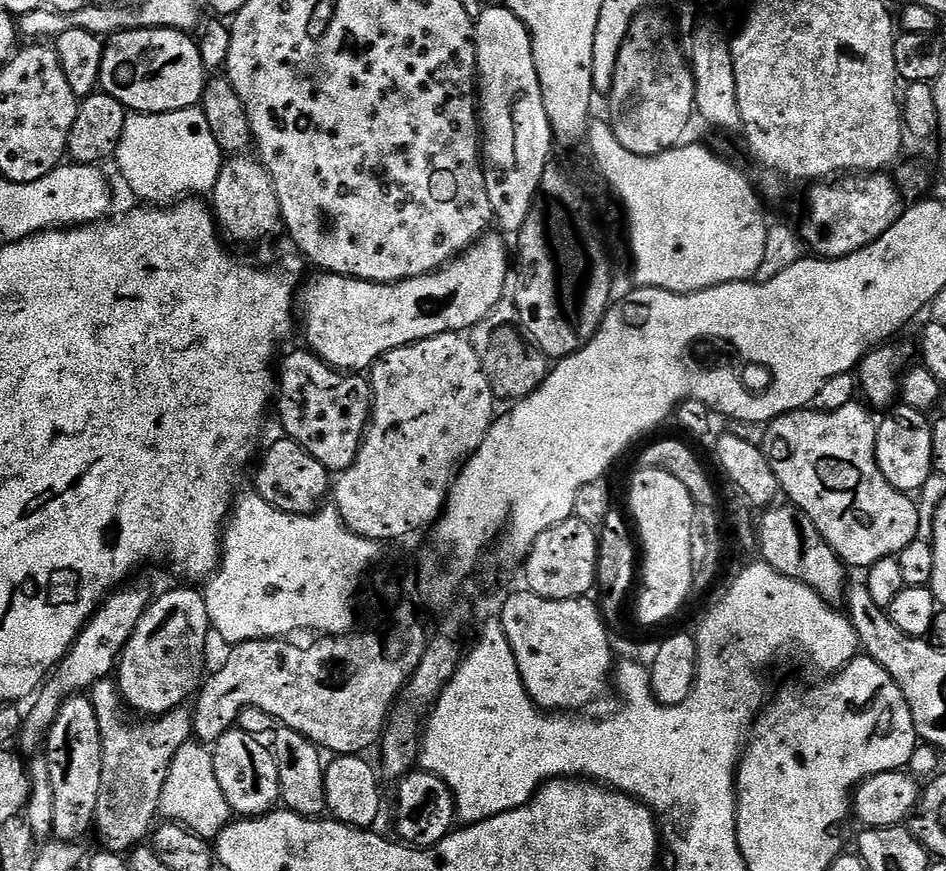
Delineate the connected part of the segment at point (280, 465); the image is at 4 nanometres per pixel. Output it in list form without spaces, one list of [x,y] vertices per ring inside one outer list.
[[[279,439],[269,446],[268,453],[260,460],[260,469],[256,472],[255,491],[263,500],[270,502],[270,506],[278,510],[311,516],[313,512],[319,512],[325,501],[329,499],[330,473],[328,468],[322,466],[318,458],[302,450],[302,446],[298,446],[293,440]]]

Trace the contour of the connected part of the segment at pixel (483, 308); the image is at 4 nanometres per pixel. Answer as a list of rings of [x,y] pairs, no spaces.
[[[493,234],[485,235],[483,238],[476,241],[471,248],[467,248],[465,252],[461,252],[456,259],[442,268],[437,268],[435,272],[428,272],[425,276],[415,276],[409,280],[399,280],[393,284],[379,284],[373,280],[356,280],[353,276],[336,276],[333,272],[321,271],[320,276],[316,276],[304,288],[304,293],[299,293],[298,308],[304,311],[304,340],[309,349],[315,352],[325,364],[339,371],[349,374],[364,374],[371,369],[376,361],[381,360],[382,357],[390,350],[401,348],[407,344],[413,344],[419,340],[426,338],[434,338],[438,334],[446,334],[447,332],[458,332],[461,334],[467,333],[478,322],[482,322],[482,318],[486,318],[486,314],[490,314],[500,305],[501,300],[505,299],[506,292],[504,287],[508,284],[508,248],[504,245],[505,237],[492,236]]]

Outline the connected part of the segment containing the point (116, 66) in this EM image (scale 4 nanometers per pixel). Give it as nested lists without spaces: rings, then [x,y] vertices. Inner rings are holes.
[[[130,29],[107,37],[102,54],[100,88],[124,104],[129,113],[160,113],[195,108],[203,101],[206,69],[199,43],[187,31],[178,29]]]

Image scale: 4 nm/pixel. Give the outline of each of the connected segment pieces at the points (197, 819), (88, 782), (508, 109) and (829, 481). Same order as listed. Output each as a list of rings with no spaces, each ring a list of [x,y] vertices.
[[[193,738],[179,747],[162,787],[159,815],[165,821],[188,829],[205,842],[215,841],[233,823],[234,813],[230,802],[226,802],[226,794],[222,794],[222,786],[218,786],[218,774],[214,774],[214,758],[209,745]]]
[[[77,694],[71,696],[68,701],[66,701],[60,708],[60,713],[58,718],[54,722],[54,726],[48,732],[48,738],[46,741],[46,755],[49,760],[50,766],[50,783],[51,789],[54,790],[54,818],[53,818],[53,833],[55,839],[57,840],[67,840],[67,841],[83,841],[85,839],[87,832],[91,833],[93,831],[93,820],[95,818],[95,806],[100,794],[100,789],[102,787],[102,762],[103,762],[103,746],[102,746],[102,735],[99,733],[98,717],[95,714],[95,708],[92,705],[92,701],[89,697],[84,694]]]
[[[500,6],[500,8],[485,7],[480,15],[475,17],[474,39],[476,42],[476,75],[478,77],[478,119],[482,125],[482,163],[484,177],[486,178],[486,194],[490,194],[490,206],[492,207],[495,223],[497,225],[501,224],[505,228],[505,230],[503,229],[505,233],[512,232],[512,234],[516,234],[519,233],[520,227],[532,217],[532,207],[538,203],[538,197],[541,195],[542,174],[553,159],[552,144],[554,145],[554,137],[552,127],[550,126],[550,118],[546,114],[546,106],[542,102],[542,86],[538,82],[538,70],[534,66],[532,39],[527,26],[506,6]]]
[[[853,402],[833,412],[787,412],[764,428],[762,445],[770,466],[774,466],[781,493],[812,519],[822,538],[826,538],[845,565],[852,567],[853,564],[861,570],[871,568],[874,562],[887,556],[899,557],[900,552],[915,542],[922,521],[917,501],[907,492],[894,490],[894,486],[882,478],[882,470],[876,461],[877,421],[872,420],[867,410],[863,403]]]

